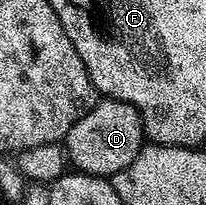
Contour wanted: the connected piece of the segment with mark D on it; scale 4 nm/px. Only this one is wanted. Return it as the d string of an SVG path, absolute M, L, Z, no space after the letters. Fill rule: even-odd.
M101 99L90 105L88 111L75 123L75 127L71 127L63 148L68 164L76 172L111 179L137 158L146 141L141 116L135 107L131 107L131 103Z

